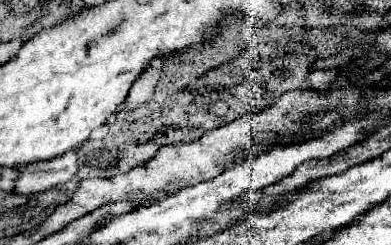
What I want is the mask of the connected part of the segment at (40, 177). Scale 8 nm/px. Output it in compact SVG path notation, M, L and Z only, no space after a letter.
M68 151L56 161L42 161L36 165L26 165L20 169L20 177L16 181L18 193L38 193L54 189L66 181L70 181L78 171L78 153Z

